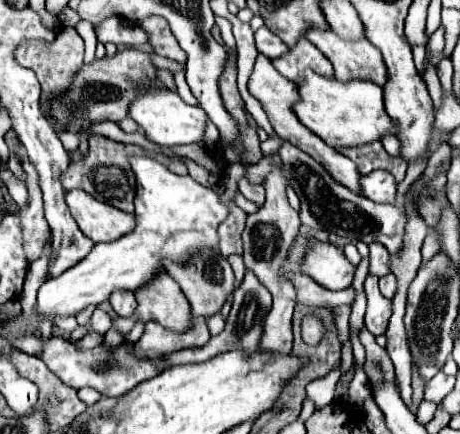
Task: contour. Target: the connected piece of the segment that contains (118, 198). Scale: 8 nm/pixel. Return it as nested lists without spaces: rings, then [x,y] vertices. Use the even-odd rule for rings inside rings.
[[[93,135],[91,141],[89,141],[89,151],[87,151],[87,155],[81,155],[79,149],[77,149],[77,161],[75,161],[75,155],[71,157],[69,169],[63,173],[63,187],[65,187],[65,189],[83,189],[83,191],[87,191],[89,195],[93,195],[95,199],[103,201],[103,203],[109,203],[109,205],[113,205],[113,207],[117,207],[117,209],[121,209],[121,211],[133,213],[135,177],[133,177],[133,173],[131,173],[131,167],[127,165],[129,153],[155,157],[155,159],[159,159],[163,165],[167,165],[173,173],[187,175],[187,167],[185,167],[183,163],[169,163],[167,157],[153,155],[153,153],[145,153],[141,147],[123,145],[123,143],[111,141],[111,139],[101,137],[101,135]]]

